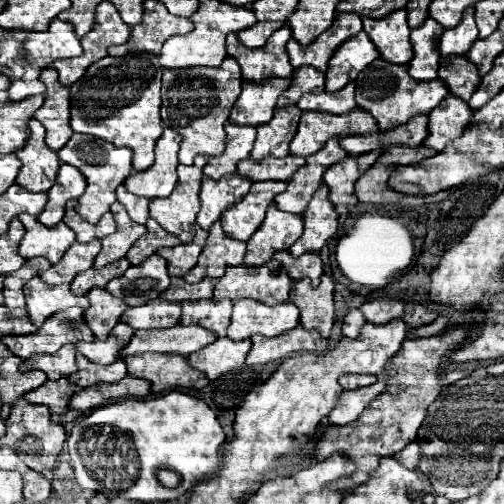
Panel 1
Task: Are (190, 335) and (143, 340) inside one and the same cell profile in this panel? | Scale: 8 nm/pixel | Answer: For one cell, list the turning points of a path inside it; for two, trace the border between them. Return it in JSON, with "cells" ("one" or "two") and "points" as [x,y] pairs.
{"cells":"one","points":[[167,344]]}

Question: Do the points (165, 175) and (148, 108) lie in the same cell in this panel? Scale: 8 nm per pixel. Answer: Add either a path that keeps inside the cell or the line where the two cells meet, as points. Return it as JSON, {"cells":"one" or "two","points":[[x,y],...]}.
{"cells":"two","points":[[133,171],[147,170],[152,166],[155,160],[155,145],[158,138],[162,135],[163,127]]}

